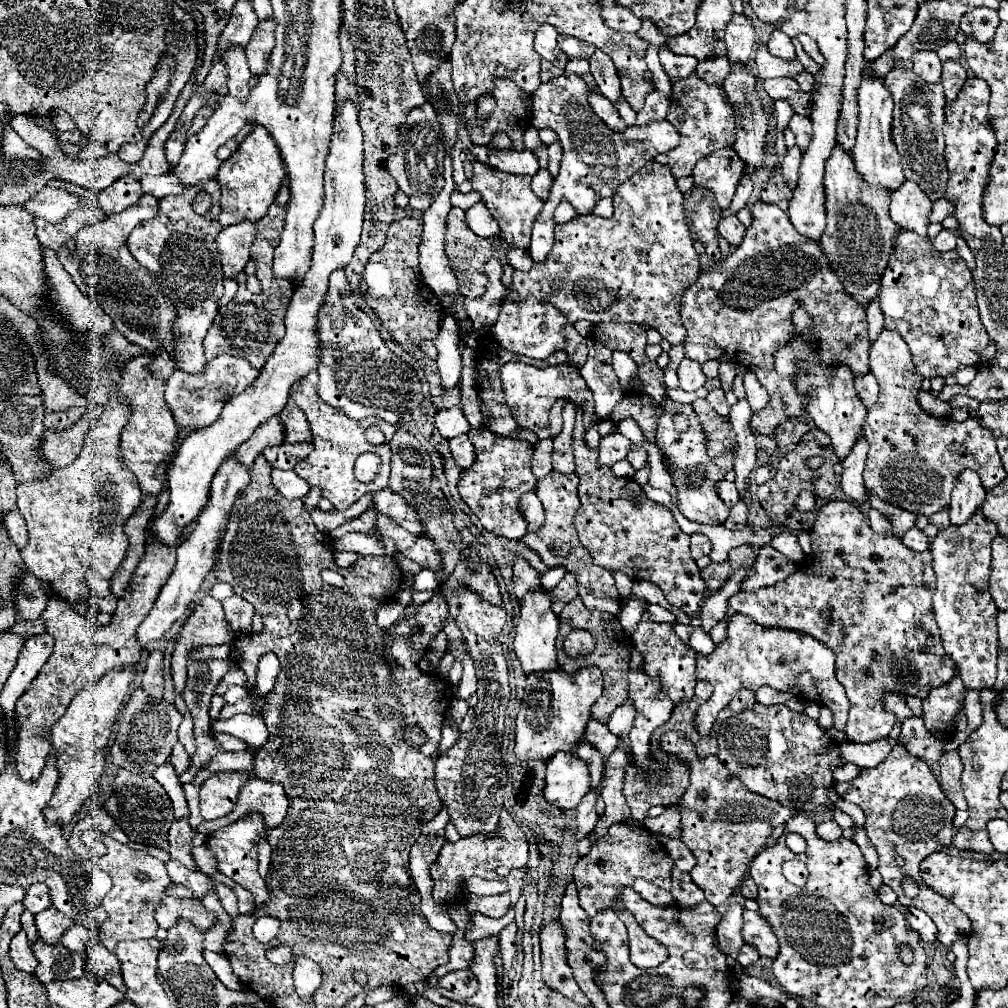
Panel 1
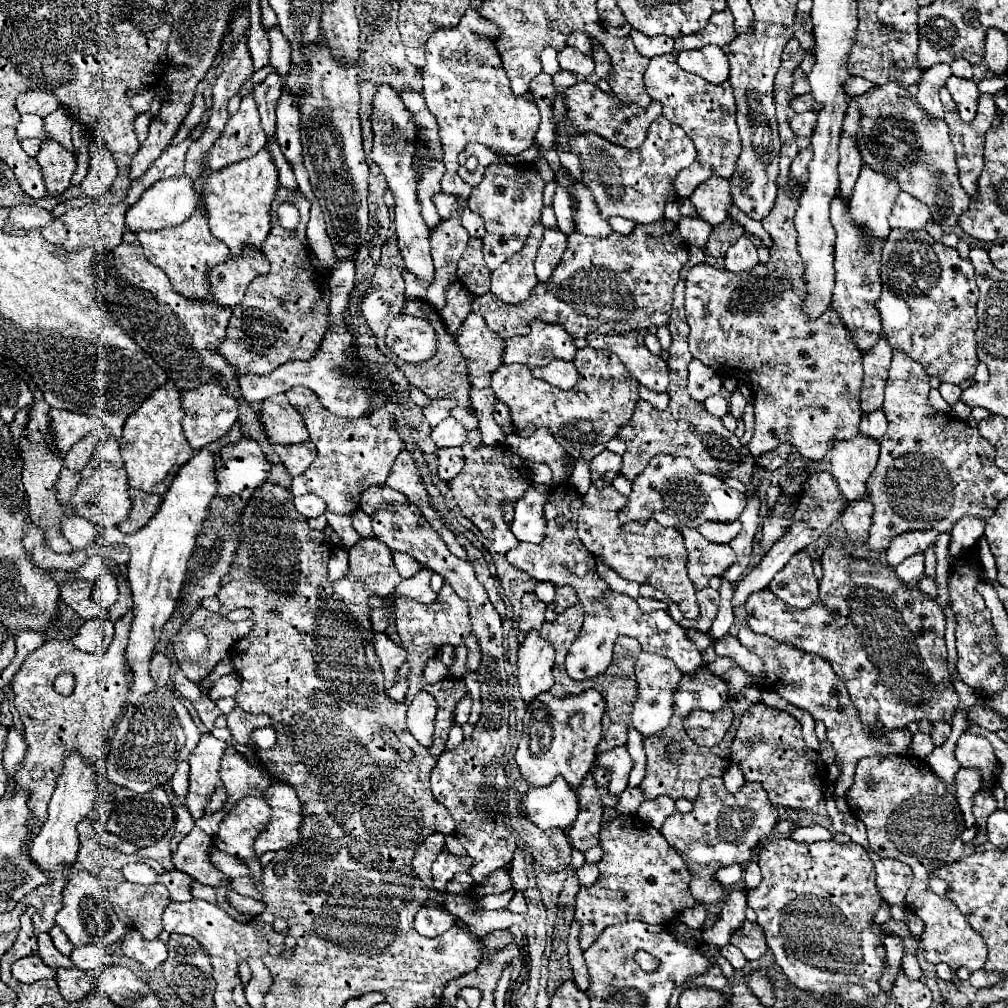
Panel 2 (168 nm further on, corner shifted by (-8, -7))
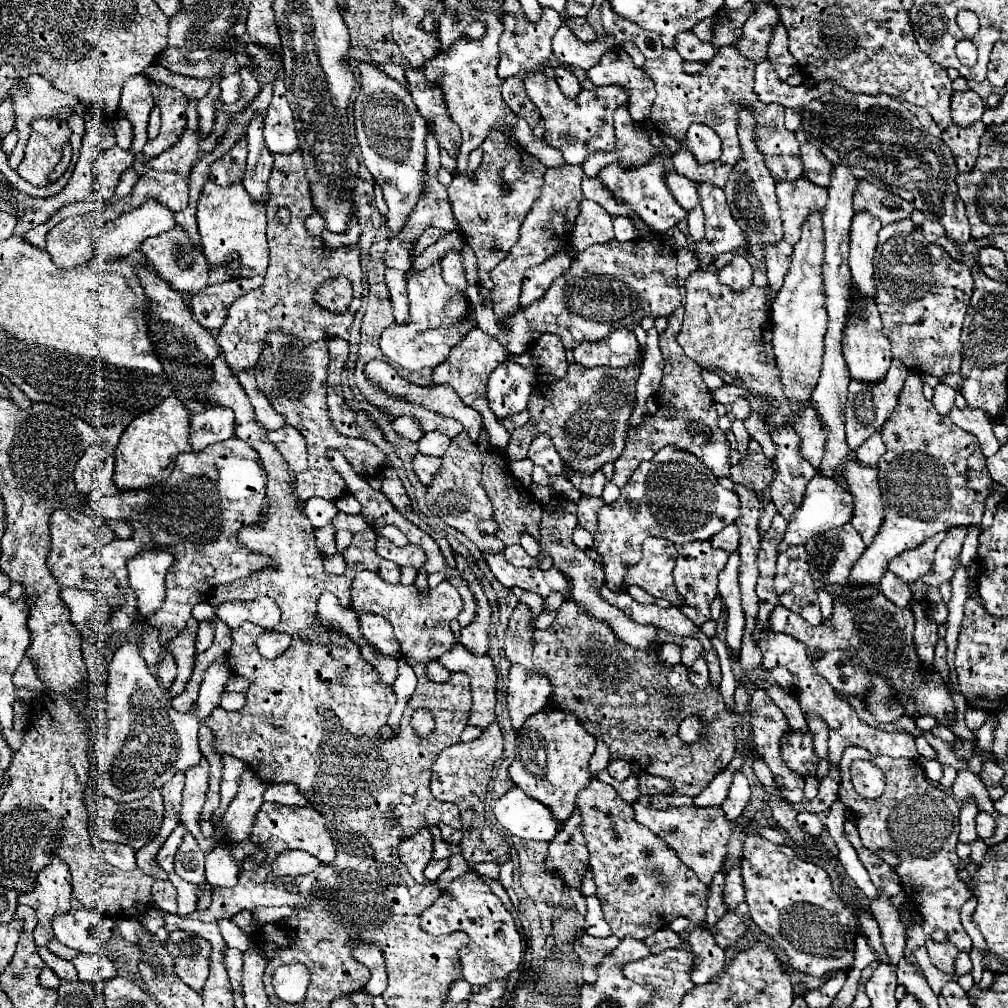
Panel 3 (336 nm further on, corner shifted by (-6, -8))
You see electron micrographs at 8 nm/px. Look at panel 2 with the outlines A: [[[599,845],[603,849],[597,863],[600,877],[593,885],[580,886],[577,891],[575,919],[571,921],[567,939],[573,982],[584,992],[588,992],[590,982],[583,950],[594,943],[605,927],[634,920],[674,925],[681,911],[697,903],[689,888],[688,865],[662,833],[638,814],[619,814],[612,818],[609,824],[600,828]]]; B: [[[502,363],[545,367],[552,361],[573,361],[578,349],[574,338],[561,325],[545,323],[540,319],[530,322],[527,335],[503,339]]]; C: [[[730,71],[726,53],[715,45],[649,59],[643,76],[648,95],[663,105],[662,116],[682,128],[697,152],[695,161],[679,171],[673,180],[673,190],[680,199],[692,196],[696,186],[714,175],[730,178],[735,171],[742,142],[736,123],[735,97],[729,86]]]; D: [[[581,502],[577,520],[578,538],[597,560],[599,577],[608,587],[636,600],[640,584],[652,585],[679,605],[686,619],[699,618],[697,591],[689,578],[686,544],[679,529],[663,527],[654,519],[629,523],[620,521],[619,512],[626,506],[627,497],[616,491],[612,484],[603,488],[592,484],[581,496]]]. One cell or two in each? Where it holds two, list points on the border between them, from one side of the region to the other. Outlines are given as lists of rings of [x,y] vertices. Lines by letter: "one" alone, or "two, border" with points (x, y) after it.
A: two, border (575, 919), (580, 924), (578, 939), (582, 950)
B: one
C: two, border (676, 53), (676, 62), (681, 68), (699, 74), (714, 84), (728, 80)
D: two, border (597, 560), (602, 561), (620, 577), (636, 581), (639, 584)

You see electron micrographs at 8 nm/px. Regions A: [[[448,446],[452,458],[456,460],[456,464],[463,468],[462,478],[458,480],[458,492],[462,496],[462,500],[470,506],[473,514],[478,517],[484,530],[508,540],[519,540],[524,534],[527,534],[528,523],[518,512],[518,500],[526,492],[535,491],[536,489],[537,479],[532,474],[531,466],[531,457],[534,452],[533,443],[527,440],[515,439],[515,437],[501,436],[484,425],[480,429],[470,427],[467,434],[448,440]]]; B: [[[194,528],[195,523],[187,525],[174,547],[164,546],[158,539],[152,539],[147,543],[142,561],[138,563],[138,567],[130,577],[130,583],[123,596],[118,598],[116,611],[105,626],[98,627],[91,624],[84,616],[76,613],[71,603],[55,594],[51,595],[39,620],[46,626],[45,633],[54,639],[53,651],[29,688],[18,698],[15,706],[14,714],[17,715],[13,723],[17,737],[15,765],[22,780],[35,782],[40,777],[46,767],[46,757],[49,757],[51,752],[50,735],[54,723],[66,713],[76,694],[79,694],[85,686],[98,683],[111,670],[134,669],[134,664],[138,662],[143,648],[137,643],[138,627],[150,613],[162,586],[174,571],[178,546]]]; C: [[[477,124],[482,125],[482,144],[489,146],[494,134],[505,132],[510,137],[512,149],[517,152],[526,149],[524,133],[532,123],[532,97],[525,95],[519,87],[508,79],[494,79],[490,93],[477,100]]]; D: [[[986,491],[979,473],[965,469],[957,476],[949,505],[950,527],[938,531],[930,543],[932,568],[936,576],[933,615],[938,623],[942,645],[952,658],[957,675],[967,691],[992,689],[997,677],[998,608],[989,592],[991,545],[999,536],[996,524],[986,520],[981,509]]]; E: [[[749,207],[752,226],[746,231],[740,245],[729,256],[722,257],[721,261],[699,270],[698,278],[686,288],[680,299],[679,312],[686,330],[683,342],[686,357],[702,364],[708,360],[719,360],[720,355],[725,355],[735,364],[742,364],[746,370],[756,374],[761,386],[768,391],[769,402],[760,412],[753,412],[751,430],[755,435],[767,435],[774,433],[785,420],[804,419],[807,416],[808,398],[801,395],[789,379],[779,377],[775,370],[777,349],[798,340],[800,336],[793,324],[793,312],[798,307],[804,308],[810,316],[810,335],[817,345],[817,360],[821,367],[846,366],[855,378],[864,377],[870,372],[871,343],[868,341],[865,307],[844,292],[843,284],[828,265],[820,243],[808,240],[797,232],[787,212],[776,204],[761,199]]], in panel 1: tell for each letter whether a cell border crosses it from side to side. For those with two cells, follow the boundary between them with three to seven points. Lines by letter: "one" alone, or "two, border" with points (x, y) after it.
A: two, border (467, 434), (474, 449), (474, 458), (471, 465), (463, 469)
B: one
C: two, border (490, 93), (495, 104), (481, 124)
D: two, border (980, 510), (978, 509), (960, 525), (951, 525)
E: one

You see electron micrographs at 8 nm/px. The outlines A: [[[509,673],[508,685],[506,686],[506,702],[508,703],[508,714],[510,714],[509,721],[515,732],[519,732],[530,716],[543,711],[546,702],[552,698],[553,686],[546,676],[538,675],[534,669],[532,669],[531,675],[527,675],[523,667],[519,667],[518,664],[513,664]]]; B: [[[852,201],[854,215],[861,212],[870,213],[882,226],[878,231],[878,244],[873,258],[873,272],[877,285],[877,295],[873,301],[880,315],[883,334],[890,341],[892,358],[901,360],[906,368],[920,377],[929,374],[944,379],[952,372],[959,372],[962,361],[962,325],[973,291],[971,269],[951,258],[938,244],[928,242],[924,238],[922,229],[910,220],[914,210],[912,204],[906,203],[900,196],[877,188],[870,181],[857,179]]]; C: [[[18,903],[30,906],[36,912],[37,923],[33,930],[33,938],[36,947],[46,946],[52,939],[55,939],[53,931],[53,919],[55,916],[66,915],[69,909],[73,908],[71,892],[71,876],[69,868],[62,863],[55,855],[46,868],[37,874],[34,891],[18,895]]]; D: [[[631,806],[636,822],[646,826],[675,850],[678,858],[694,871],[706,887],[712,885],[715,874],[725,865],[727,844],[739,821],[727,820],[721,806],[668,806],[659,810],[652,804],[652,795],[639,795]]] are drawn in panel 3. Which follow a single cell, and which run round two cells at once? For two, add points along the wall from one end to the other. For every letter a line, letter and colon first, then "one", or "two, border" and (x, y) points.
A: one
B: two, border (909, 219), (894, 220), (882, 227)
C: one
D: one

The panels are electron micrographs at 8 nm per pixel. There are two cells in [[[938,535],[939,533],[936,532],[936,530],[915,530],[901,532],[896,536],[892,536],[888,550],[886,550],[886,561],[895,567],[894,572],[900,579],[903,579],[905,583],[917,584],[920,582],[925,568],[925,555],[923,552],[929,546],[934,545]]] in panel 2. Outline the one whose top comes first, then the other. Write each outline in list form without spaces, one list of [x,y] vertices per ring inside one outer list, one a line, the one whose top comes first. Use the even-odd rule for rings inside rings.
[[[915,530],[892,536],[886,550],[887,563],[896,567],[916,552],[924,552],[929,546],[934,545],[938,535],[936,530]]]
[[[916,552],[914,555],[904,559],[900,565],[894,568],[894,572],[905,583],[917,584],[924,574],[925,555],[923,552]]]

